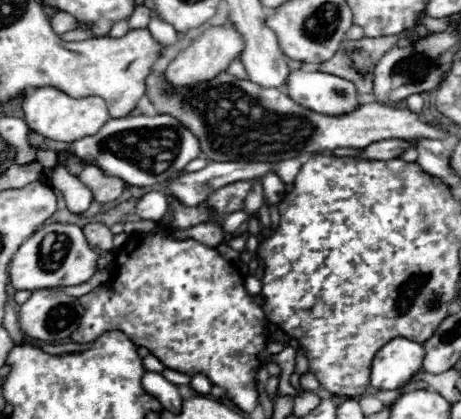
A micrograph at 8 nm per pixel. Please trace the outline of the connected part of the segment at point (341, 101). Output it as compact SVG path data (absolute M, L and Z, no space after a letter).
M292 70L286 78L286 94L304 108L338 116L358 108L358 94L352 82L324 72Z

